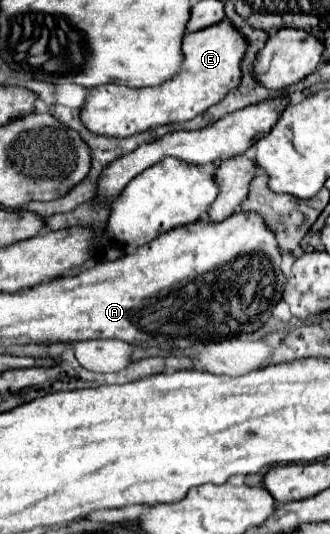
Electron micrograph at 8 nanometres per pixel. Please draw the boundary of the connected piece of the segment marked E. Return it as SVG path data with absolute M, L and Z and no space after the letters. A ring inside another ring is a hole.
M227 22L213 24L199 32L183 36L181 70L159 86L133 90L119 84L103 84L87 90L85 104L81 108L83 126L99 136L129 138L145 132L153 126L187 122L197 114L203 114L209 106L217 104L227 96L229 90L239 86L241 60L247 48L247 40Z

